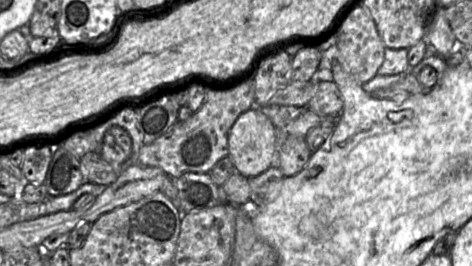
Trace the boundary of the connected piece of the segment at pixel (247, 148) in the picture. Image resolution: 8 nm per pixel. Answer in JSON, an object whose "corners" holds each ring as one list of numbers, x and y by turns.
{"corners":[[253,106,239,115,228,134,228,150,236,172,247,178,260,175,276,162,276,129,261,108]]}

